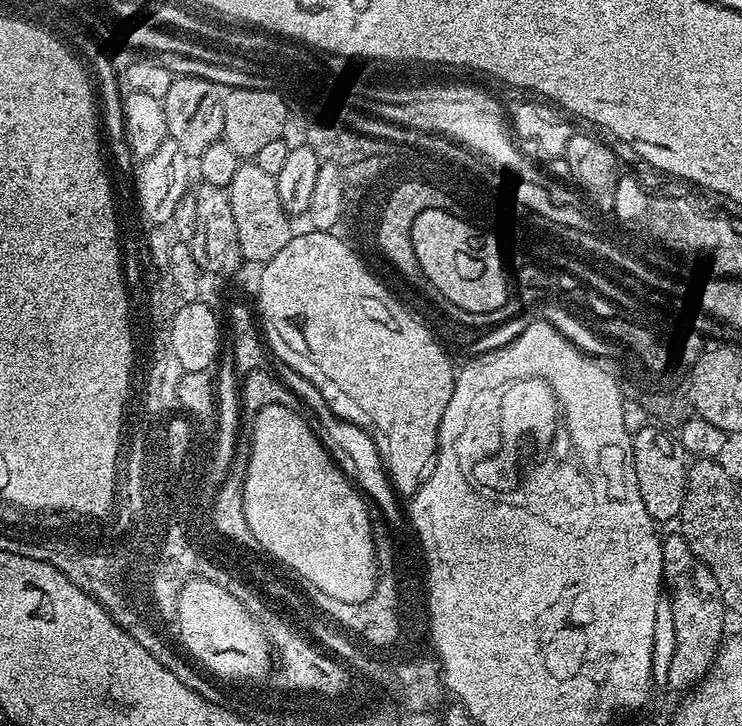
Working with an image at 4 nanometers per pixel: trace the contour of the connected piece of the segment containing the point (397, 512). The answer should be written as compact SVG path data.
M277 363L274 368L275 373L283 381L284 385L291 390L300 400L303 401L305 407L311 412L314 412L318 422L321 437L324 441L324 447L327 449L329 456L339 466L340 471L348 477L350 481L363 493L378 504L382 510L383 519L387 522L391 533L398 534L406 528L406 516L399 500L395 488L388 479L386 466L381 458L380 448L370 438L368 432L362 430L357 424L348 423L340 417L334 416L333 411L330 410L329 403L326 398L323 398L322 392L308 378L304 378L302 374L298 374L292 367L286 367L282 363Z

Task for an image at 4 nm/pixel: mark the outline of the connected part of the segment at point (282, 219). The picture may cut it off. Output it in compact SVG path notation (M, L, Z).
M241 162L238 166L238 174L228 183L228 197L230 198L230 210L234 213L234 223L238 230L238 246L240 255L255 266L263 266L292 241L294 229L293 217L282 204L282 198L278 196L276 177L266 174L255 162Z

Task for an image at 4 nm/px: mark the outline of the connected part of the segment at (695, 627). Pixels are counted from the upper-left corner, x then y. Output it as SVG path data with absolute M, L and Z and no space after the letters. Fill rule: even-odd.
M679 534L663 537L658 548L658 559L664 571L663 587L670 598L674 610L674 658L670 662L670 674L667 687L679 694L687 693L696 687L712 668L716 661L716 651L725 639L724 616L726 609L724 599L718 590L718 578L690 550L690 546Z

